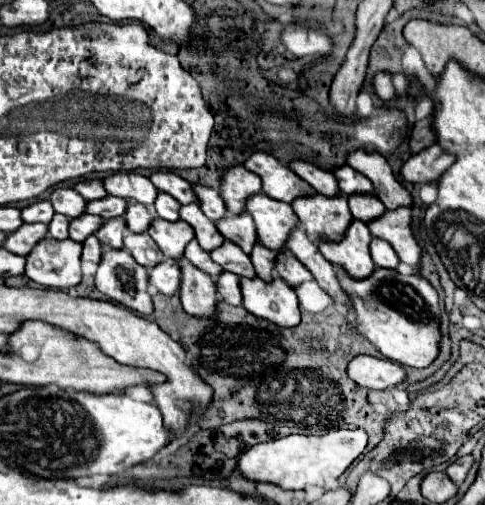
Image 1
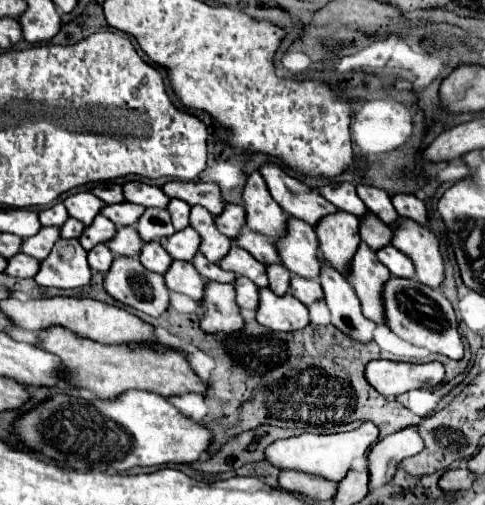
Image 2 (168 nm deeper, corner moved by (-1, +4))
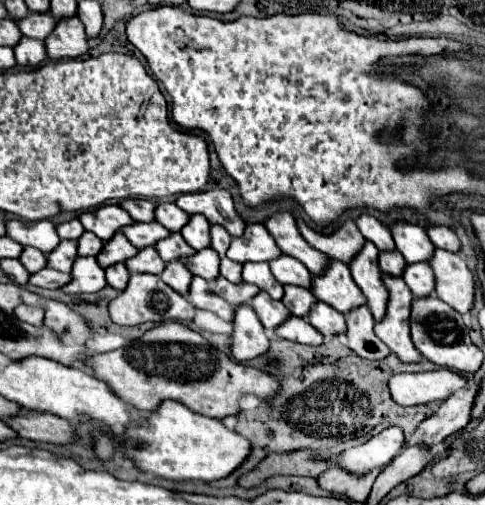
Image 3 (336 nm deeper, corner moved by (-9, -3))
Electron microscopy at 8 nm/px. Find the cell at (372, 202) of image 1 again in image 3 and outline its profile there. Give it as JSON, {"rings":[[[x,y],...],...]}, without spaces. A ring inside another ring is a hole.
{"rings":[[[398,251],[380,253],[380,269],[382,269],[382,273],[402,277],[402,267],[406,267],[406,261],[402,259],[402,255]]]}

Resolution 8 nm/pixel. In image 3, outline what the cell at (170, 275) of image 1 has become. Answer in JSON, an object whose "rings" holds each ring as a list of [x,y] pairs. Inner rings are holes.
{"rings":[[[202,277],[192,279],[188,301],[196,309],[212,311],[212,313],[216,313],[220,319],[224,319],[228,323],[234,319],[234,307],[230,307],[230,303],[226,303],[222,297],[214,295],[214,291],[210,291],[210,283],[206,279],[202,279]]]}

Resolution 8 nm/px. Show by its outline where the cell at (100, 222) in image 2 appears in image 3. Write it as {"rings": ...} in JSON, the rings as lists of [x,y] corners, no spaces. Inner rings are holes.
{"rings":[[[116,233],[114,239],[110,239],[104,249],[98,253],[98,263],[100,267],[112,267],[116,263],[124,263],[126,259],[134,257],[138,253],[136,247],[130,247],[130,241],[122,235],[122,233]]]}

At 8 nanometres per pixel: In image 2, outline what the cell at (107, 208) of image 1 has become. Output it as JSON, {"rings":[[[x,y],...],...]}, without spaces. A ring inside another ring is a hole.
{"rings":[[[108,204],[106,208],[102,208],[102,216],[110,218],[116,226],[132,226],[136,224],[136,220],[140,218],[140,214],[144,212],[144,208],[140,204]]]}

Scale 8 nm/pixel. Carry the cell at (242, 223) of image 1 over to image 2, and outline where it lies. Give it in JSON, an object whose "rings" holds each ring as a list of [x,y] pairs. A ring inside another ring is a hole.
{"rings":[[[242,228],[242,232],[238,234],[238,240],[234,240],[234,244],[248,250],[262,264],[280,262],[274,244],[270,240],[266,240],[266,236],[258,236],[258,234],[250,232],[248,228]]]}

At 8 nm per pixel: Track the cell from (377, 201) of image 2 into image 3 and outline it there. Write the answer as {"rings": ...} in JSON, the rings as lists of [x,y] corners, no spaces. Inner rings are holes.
{"rings":[[[396,221],[392,227],[392,237],[396,241],[396,249],[408,263],[428,263],[430,255],[434,255],[436,251],[426,231],[412,223]]]}

